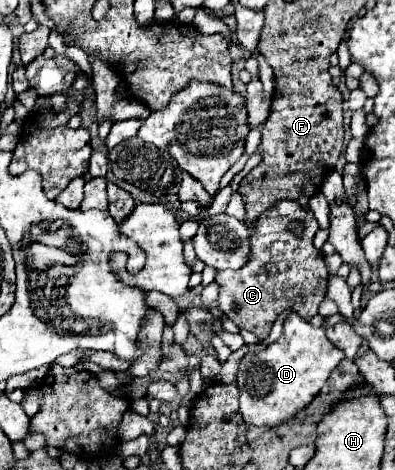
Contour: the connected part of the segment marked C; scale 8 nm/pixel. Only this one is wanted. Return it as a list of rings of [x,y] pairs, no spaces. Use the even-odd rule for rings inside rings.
[[[281,200],[275,206],[271,206],[271,210],[267,210],[267,214],[263,214],[263,218],[259,218],[259,222],[255,222],[255,226],[249,230],[251,258],[247,260],[247,264],[239,270],[217,270],[217,274],[215,274],[215,282],[219,286],[217,308],[223,314],[227,314],[227,318],[233,320],[239,328],[253,332],[259,340],[267,338],[275,318],[285,308],[299,306],[299,316],[303,320],[311,320],[317,314],[321,300],[325,298],[327,282],[329,282],[329,272],[327,272],[327,266],[325,266],[323,252],[313,246],[313,236],[315,236],[317,230],[319,230],[319,224],[317,224],[315,216],[309,210],[303,210],[303,206],[299,206],[297,202]],[[291,220],[303,220],[305,232],[301,236],[293,234],[287,228]]]

